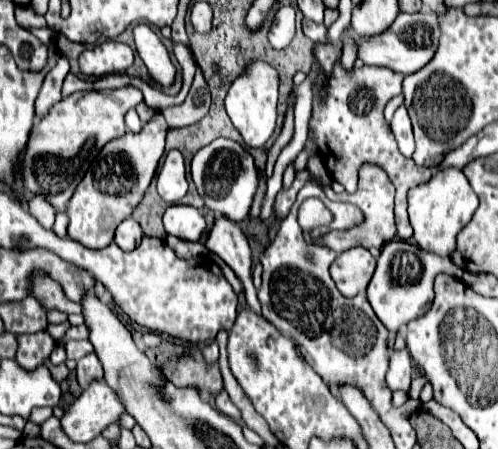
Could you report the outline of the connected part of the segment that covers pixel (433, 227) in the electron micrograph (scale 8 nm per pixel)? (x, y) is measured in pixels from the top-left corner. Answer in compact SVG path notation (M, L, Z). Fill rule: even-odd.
M444 168L436 172L428 182L418 184L408 192L408 214L414 228L416 244L438 256L452 256L456 250L456 232L460 232L478 208L478 196L474 194L468 178L458 168Z

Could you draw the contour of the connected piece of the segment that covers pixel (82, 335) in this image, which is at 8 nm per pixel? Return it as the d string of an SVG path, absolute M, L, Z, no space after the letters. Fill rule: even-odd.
M83 323L80 326L72 326L66 332L65 336L61 340L61 345L65 346L69 340L83 340L88 338L88 328Z

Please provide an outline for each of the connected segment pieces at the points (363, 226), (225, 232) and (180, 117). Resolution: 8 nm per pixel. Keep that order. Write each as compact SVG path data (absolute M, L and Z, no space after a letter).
M362 164L360 172L358 172L358 190L353 194L344 192L343 194L337 194L331 187L324 187L324 192L330 200L338 200L338 202L350 202L354 206L358 206L366 216L364 220L350 228L350 230L340 230L340 232L328 232L324 238L322 238L322 244L334 248L338 254L348 250L348 248L354 248L354 246L362 246L362 248L382 248L384 244L388 244L390 240L396 238L396 225L394 214L394 198L395 188L390 184L390 178L386 176L386 172L378 166L378 164Z
M216 216L214 226L208 234L206 248L214 252L218 258L222 258L242 280L244 290L246 290L246 300L254 312L260 312L260 302L256 298L256 288L252 286L252 274L250 274L250 246L240 230L238 224L234 224L226 216Z
M196 63L196 76L186 100L180 106L160 110L160 114L166 118L170 128L184 128L202 120L208 114L208 108L210 108L210 88L202 74L202 68Z

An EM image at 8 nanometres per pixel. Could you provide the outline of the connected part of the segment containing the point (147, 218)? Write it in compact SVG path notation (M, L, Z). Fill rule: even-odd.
M148 190L146 196L144 196L142 206L138 204L138 208L134 208L132 218L142 226L144 234L164 238L164 236L166 236L164 226L162 226L162 214L164 214L164 212L166 212L164 200L162 200L156 192Z

